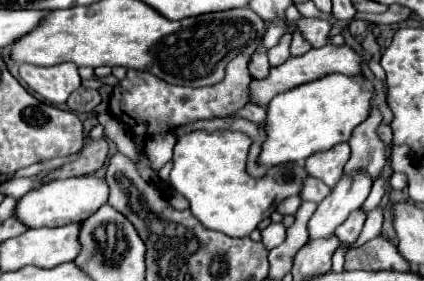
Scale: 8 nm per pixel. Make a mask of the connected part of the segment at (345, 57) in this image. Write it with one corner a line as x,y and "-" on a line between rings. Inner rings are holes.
325,44
323,48
317,48
317,50
313,48
303,56
295,56
295,58
291,56
285,64
277,66
277,68
271,68
271,72
265,80
253,80
251,82
251,100
261,104
261,106
267,106
271,102
271,98
275,98
277,94
287,92
291,88
297,88
301,84
319,80
319,78
329,76
333,72
339,72
339,74
345,74
345,76
359,76
359,74
363,74
363,64
365,64
365,58
357,50
353,50
351,46
347,46
347,44
343,44
343,46

